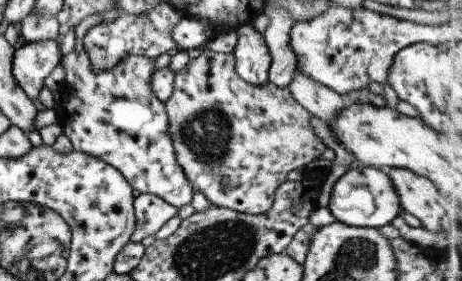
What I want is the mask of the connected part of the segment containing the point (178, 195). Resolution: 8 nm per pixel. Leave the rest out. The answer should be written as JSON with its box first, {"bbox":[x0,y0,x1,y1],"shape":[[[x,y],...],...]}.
{"bbox":[56,48,194,209],"shape":[[[82,48],[65,53],[61,57],[61,64],[65,71],[63,85],[66,87],[61,91],[63,100],[66,101],[62,108],[56,109],[57,124],[63,127],[64,135],[72,144],[73,150],[97,157],[112,165],[123,174],[129,185],[141,194],[157,195],[178,209],[184,207],[183,205],[191,204],[194,194],[193,187],[191,187],[183,168],[177,162],[164,103],[158,101],[152,93],[151,82],[155,57],[151,59],[143,55],[127,55],[113,69],[94,73],[89,55]]]}

